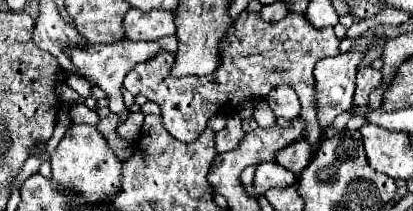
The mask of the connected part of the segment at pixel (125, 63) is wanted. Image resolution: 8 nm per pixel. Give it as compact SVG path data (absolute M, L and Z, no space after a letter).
M165 37L165 39L157 39L157 43L147 43L147 41L129 41L123 39L121 43L113 43L113 45L87 45L85 49L77 49L71 47L67 49L67 55L71 55L73 65L81 71L81 75L87 81L93 81L97 87L101 87L103 91L109 93L109 109L111 113L115 113L119 117L119 123L125 123L127 119L127 109L123 103L123 95L121 95L121 85L123 85L123 77L133 69L133 65L149 59L149 55L153 55L153 51L169 51L169 53L177 53L179 41L177 37Z

